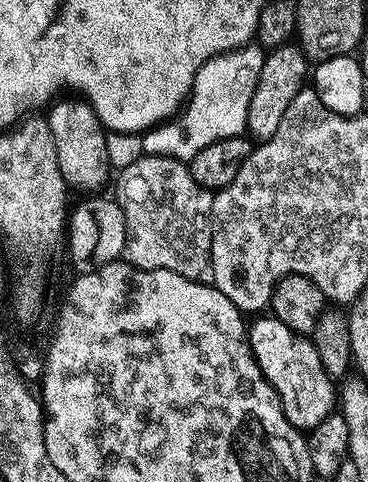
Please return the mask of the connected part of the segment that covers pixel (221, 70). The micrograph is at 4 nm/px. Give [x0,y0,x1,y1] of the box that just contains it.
[143,44,264,160]

